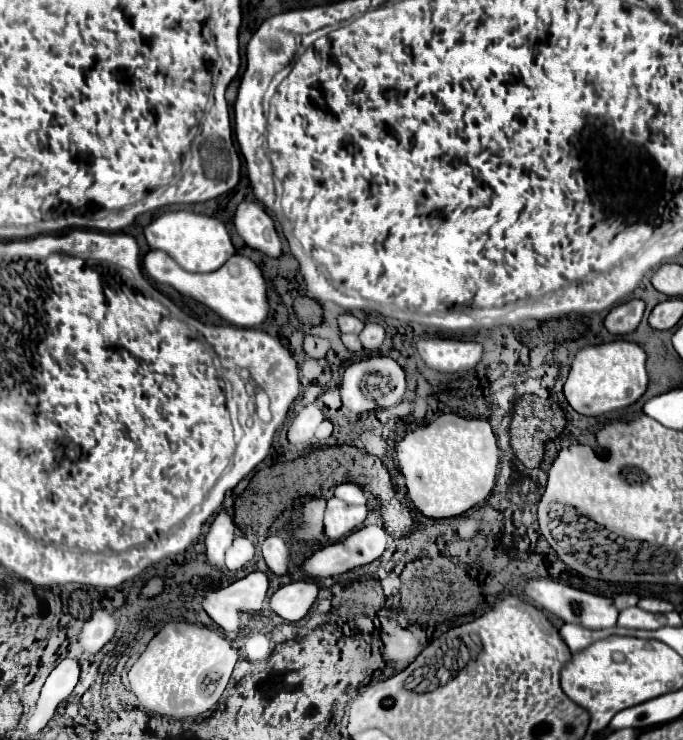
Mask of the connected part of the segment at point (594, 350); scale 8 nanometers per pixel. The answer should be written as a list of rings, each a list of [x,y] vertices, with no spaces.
[[[611,341],[581,349],[571,365],[571,373],[563,387],[569,405],[581,415],[603,415],[607,411],[623,409],[641,399],[647,389],[649,375],[645,367],[645,351],[631,341]]]

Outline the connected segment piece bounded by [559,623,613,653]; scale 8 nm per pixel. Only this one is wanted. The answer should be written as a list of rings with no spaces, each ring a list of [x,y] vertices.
[[[565,623],[561,629],[561,639],[565,641],[565,645],[569,647],[571,653],[577,653],[585,647],[589,647],[591,643],[599,641],[599,639],[605,639],[609,635],[613,635],[613,629],[601,629],[601,631],[591,631],[591,629],[585,629],[585,627],[579,627],[579,625],[571,625],[571,623]]]

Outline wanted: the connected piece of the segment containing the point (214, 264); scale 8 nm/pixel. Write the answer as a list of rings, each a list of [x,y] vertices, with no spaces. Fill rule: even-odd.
[[[167,211],[161,217],[157,217],[153,223],[149,223],[143,229],[143,233],[151,249],[165,251],[179,267],[195,273],[215,271],[235,253],[235,247],[231,243],[225,225],[215,217],[193,213],[193,211]]]

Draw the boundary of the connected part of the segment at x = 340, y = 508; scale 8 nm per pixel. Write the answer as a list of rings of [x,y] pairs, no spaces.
[[[337,497],[327,501],[325,509],[325,533],[335,543],[341,537],[349,535],[353,529],[361,527],[369,509],[367,505],[349,505]]]

